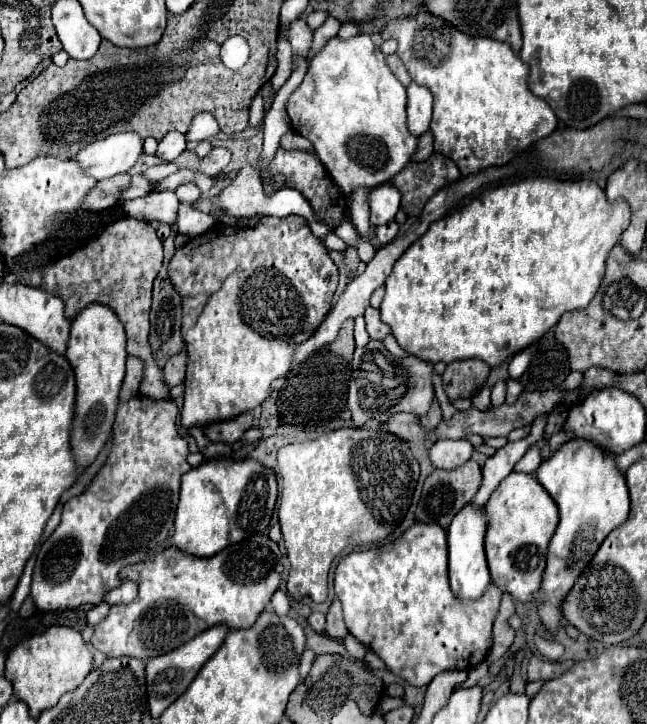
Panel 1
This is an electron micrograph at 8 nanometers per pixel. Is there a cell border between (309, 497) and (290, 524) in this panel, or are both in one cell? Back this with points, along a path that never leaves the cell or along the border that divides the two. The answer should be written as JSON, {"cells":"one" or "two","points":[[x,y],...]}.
{"cells":"one","points":[[298,511]]}

